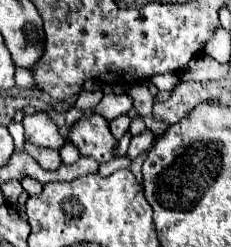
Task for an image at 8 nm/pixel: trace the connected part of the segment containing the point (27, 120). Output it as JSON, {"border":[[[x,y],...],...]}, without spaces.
{"border":[[[38,112],[38,114],[24,116],[22,124],[24,124],[26,142],[34,146],[44,146],[44,148],[56,148],[56,150],[62,148],[64,138],[60,136],[58,126],[50,120],[48,114]]]}

